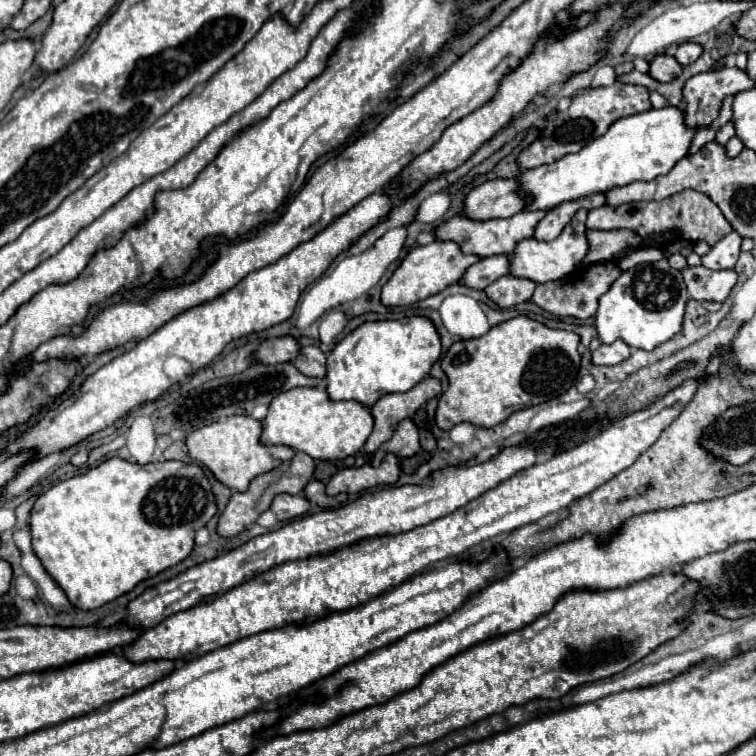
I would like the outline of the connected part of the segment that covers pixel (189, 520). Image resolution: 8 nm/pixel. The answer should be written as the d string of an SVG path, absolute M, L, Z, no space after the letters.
M109 458L87 474L73 476L43 492L31 510L33 552L47 574L63 588L75 608L95 610L133 590L141 580L151 578L181 560L193 550L193 536L217 512L211 486L197 464L177 460L161 464L133 464L123 458Z

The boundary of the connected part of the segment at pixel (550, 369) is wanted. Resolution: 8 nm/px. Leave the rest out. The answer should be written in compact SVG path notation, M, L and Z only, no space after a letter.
M527 316L493 326L479 338L455 342L441 358L449 388L439 396L435 424L441 430L451 430L461 422L493 428L521 408L537 406L565 394L577 380L581 360L577 346L577 334L551 330Z

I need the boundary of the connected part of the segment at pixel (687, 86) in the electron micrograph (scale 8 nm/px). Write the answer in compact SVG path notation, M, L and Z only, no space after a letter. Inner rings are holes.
M721 68L717 72L703 72L691 76L683 84L683 116L687 128L707 128L717 118L721 102L729 94L755 88L747 72L737 68ZM715 98L715 100L711 100Z

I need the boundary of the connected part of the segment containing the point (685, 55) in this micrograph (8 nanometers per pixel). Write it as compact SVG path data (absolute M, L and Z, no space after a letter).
M683 42L683 44L679 44L679 48L675 52L675 60L683 66L697 60L697 56L701 56L701 46L695 42Z

